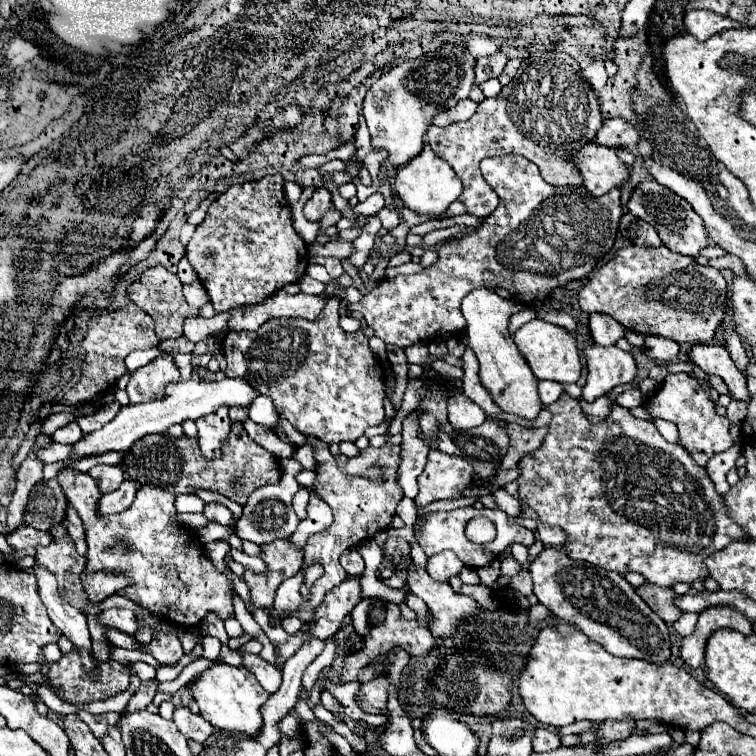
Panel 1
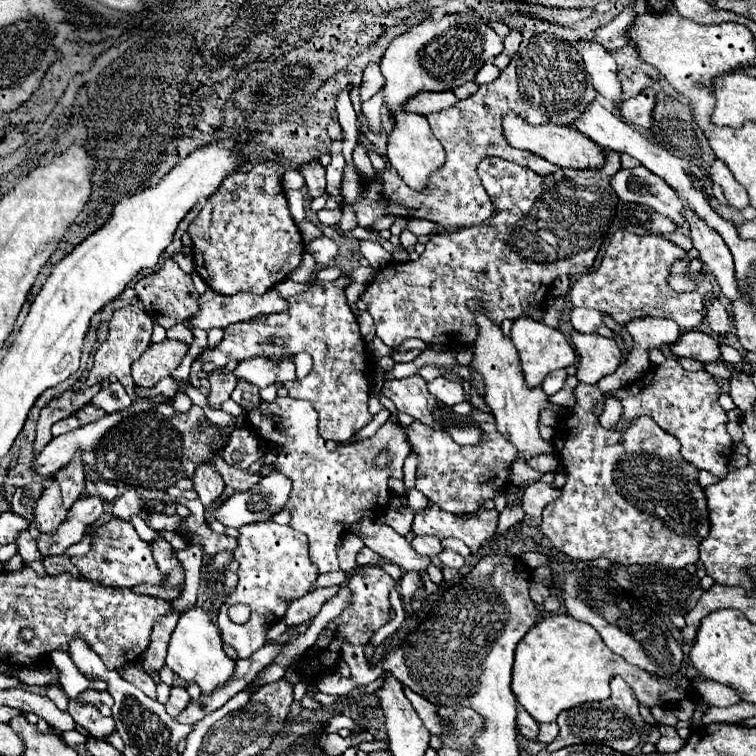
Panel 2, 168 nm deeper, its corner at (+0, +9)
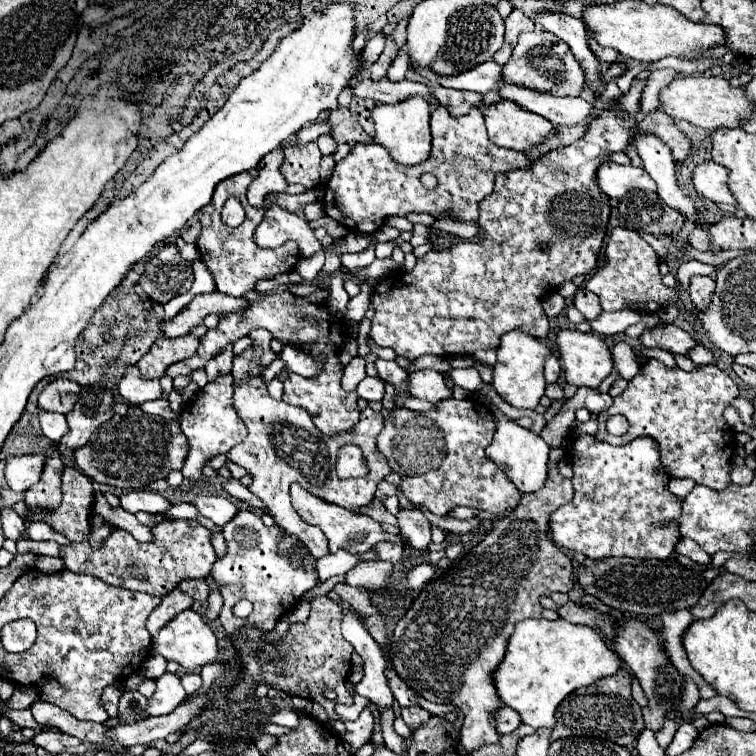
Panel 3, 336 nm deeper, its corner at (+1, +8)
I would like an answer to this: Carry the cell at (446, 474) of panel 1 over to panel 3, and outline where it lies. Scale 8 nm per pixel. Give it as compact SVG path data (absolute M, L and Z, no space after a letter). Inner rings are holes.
M463 398L463 400L441 400L435 404L433 410L415 412L407 408L395 408L385 414L383 430L377 436L377 448L393 468L401 476L401 492L417 506L427 508L435 516L445 516L451 508L469 506L475 510L487 510L495 516L501 516L507 510L513 510L521 496L515 492L515 486L487 460L485 448L491 444L495 434L495 416L487 404L477 398Z

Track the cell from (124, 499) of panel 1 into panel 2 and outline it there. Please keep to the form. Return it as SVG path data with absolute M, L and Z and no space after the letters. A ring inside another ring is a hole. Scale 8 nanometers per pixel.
M98 495L80 497L68 511L66 521L60 525L60 531L54 537L46 537L46 535L38 537L36 543L40 547L40 553L42 555L60 555L70 545L80 543L86 533L86 527L90 523L94 523L102 513L104 513L104 501Z

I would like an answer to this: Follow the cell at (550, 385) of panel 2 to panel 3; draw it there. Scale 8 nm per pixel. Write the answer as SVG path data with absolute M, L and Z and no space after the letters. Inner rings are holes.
M549 356L549 358L545 360L545 380L547 380L549 384L553 384L553 382L559 378L559 372L561 372L559 360L557 360L555 356Z

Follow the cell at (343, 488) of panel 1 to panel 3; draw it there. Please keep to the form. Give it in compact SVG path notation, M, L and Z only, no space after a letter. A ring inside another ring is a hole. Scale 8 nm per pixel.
M263 370L257 376L251 376L249 380L233 382L233 390L235 390L233 406L239 412L239 418L245 422L249 434L241 444L237 444L235 448L231 448L227 452L227 458L247 470L247 474L253 478L253 482L249 484L249 490L255 492L255 496L259 496L263 500L263 504L269 508L275 522L283 530L297 534L303 540L303 544L309 548L309 552L317 560L317 558L329 554L327 538L323 538L323 534L319 534L315 526L299 520L297 512L291 508L289 484L297 482L313 496L329 500L331 504L343 506L353 512L361 506L367 506L373 500L377 484L391 472L389 464L383 460L383 456L379 454L377 444L375 444L377 434L383 430L383 414L375 412L371 408L365 408L365 410L361 410L359 422L351 430L341 432L337 436L323 436L315 428L315 424L311 422L307 412L303 412L301 408L295 408L291 404L273 400L267 392L267 384L263 382L261 374L263 374ZM343 444L357 444L363 450L363 456L369 466L369 474L365 478L337 480L335 456Z

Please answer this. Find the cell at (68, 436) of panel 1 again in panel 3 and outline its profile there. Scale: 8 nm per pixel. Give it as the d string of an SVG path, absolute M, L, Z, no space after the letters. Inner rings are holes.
M39 410L39 424L43 434L53 442L59 442L61 436L67 432L67 420L63 414L57 414L57 412Z

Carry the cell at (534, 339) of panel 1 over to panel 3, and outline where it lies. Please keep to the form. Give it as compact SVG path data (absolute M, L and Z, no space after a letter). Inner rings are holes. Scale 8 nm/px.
M519 330L507 332L501 336L501 344L497 348L497 362L493 366L493 388L495 392L511 406L515 408L529 408L535 410L539 400L545 394L545 378L543 378L543 364L545 356L549 356L551 350L533 336L527 336Z

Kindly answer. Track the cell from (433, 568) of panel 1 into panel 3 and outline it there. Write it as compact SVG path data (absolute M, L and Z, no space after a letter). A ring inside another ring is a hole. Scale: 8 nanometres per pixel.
M401 508L397 514L399 528L407 536L407 544L417 550L425 550L431 544L431 524L425 514L417 508Z

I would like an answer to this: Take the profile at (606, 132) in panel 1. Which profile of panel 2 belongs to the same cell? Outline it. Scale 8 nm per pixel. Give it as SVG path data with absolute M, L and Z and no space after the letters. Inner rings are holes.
M646 89L644 93L640 93L638 97L632 97L628 101L624 101L618 109L618 117L624 123L632 123L636 127L642 129L650 129L652 123L652 109L654 109L654 97L656 93L652 89Z

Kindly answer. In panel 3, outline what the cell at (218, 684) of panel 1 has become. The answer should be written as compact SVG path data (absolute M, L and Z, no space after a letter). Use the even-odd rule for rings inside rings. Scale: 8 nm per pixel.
M185 610L181 614L177 614L171 622L167 622L153 638L153 650L157 654L161 654L167 660L175 660L179 666L183 666L185 670L193 672L203 668L205 664L215 662L217 658L217 638L213 634L213 630L205 624L205 620L193 612L193 610Z

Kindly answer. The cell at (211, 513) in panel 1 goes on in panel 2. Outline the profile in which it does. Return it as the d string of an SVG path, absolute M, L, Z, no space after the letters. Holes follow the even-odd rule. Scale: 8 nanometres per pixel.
M208 465L200 467L200 471L196 471L192 481L194 481L194 489L198 493L198 499L204 503L204 507L212 507L224 493L224 481Z

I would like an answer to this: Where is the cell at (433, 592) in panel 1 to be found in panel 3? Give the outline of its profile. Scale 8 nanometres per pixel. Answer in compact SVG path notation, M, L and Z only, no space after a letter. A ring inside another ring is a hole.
M291 484L291 504L295 508L295 512L311 526L317 526L329 540L329 552L335 554L339 548L351 552L351 554L363 554L367 550L371 550L377 542L401 542L401 538L397 538L395 534L387 534L381 530L379 522L375 522L369 516L361 516L355 514L347 508L335 506L331 502L325 500L317 500L311 492L303 490L299 484Z

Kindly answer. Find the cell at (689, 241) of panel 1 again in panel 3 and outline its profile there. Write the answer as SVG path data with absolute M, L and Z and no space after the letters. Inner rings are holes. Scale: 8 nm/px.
M603 162L595 172L597 186L601 192L605 192L609 198L623 198L631 190L651 190L655 192L655 182L643 168L635 166L621 166L615 162Z

